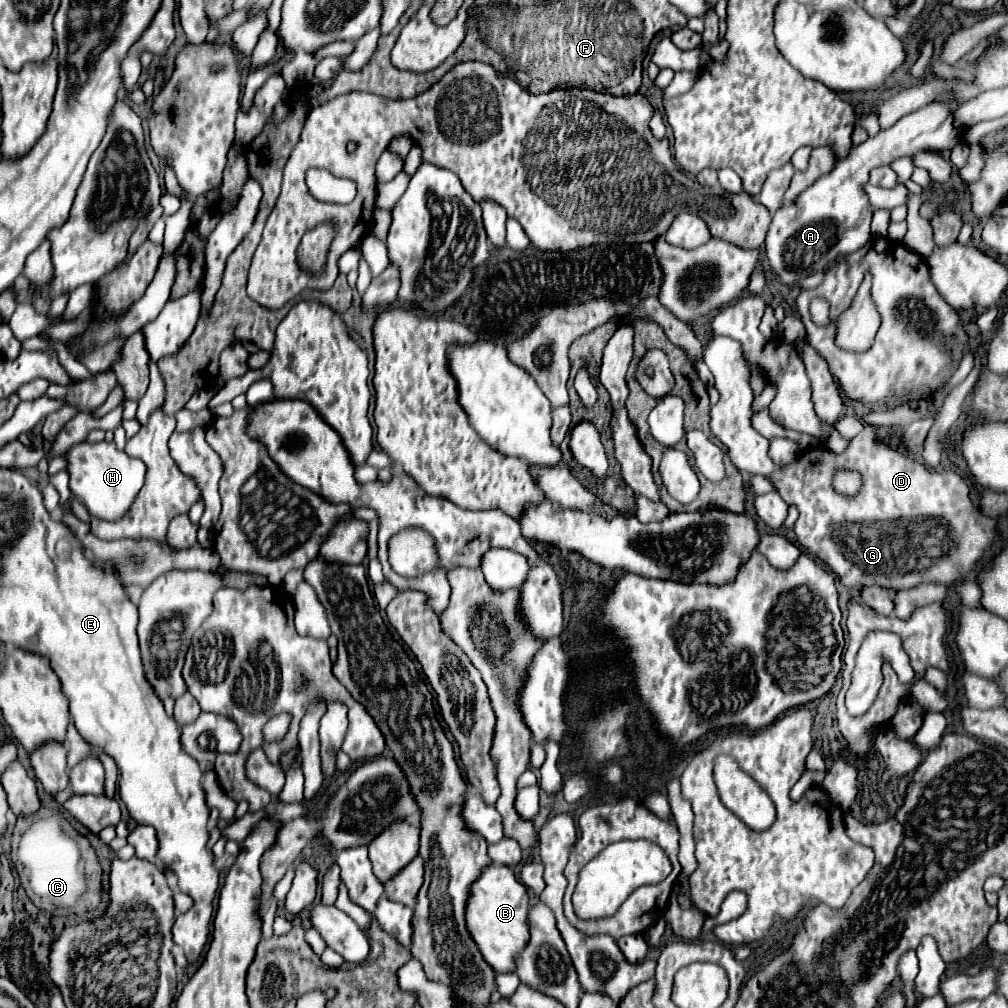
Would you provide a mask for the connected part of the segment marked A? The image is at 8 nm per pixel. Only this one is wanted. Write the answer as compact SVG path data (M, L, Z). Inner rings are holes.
M933 101L901 117L893 127L881 129L875 137L855 145L851 149L851 157L837 161L831 173L821 175L819 181L799 193L793 203L787 201L775 211L765 237L765 253L771 269L785 285L791 285L807 275L815 275L839 253L847 255L861 249L867 243L867 237L871 237L869 225L873 209L867 195L863 195L863 189L859 189L859 185L867 181L869 171L919 151L953 149L957 143L959 131L953 127L949 101Z

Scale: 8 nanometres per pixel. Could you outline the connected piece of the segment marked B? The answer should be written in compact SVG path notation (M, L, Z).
M491 865L491 869L475 881L467 903L467 929L471 929L471 937L475 937L475 943L495 973L515 971L515 957L529 943L529 895L515 879L511 867Z

